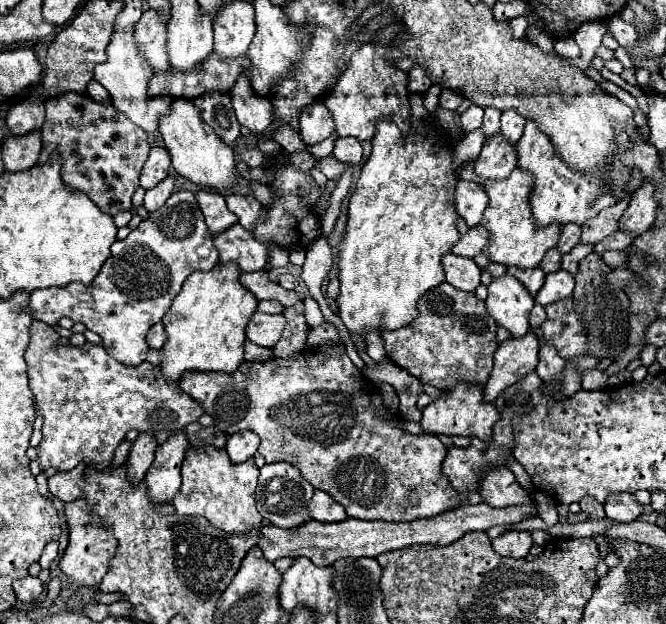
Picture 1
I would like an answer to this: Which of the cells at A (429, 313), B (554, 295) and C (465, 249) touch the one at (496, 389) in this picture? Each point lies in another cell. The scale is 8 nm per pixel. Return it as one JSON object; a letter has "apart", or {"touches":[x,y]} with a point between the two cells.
{"A":{"touches":[492,365]},"B":"apart","C":"apart"}

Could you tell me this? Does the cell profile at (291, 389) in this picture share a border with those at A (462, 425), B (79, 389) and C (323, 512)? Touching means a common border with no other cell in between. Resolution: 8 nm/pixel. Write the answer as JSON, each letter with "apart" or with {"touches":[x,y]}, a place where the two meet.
{"A":{"touches":[429,434]},"B":{"touches":[191,397]},"C":{"touches":[334,500]}}

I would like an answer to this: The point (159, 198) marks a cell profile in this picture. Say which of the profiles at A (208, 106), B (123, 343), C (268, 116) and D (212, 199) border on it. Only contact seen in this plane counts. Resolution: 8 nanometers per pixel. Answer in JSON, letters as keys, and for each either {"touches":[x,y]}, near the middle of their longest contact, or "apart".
{"A":"apart","B":{"touches":[163,204]},"C":"apart","D":"apart"}

